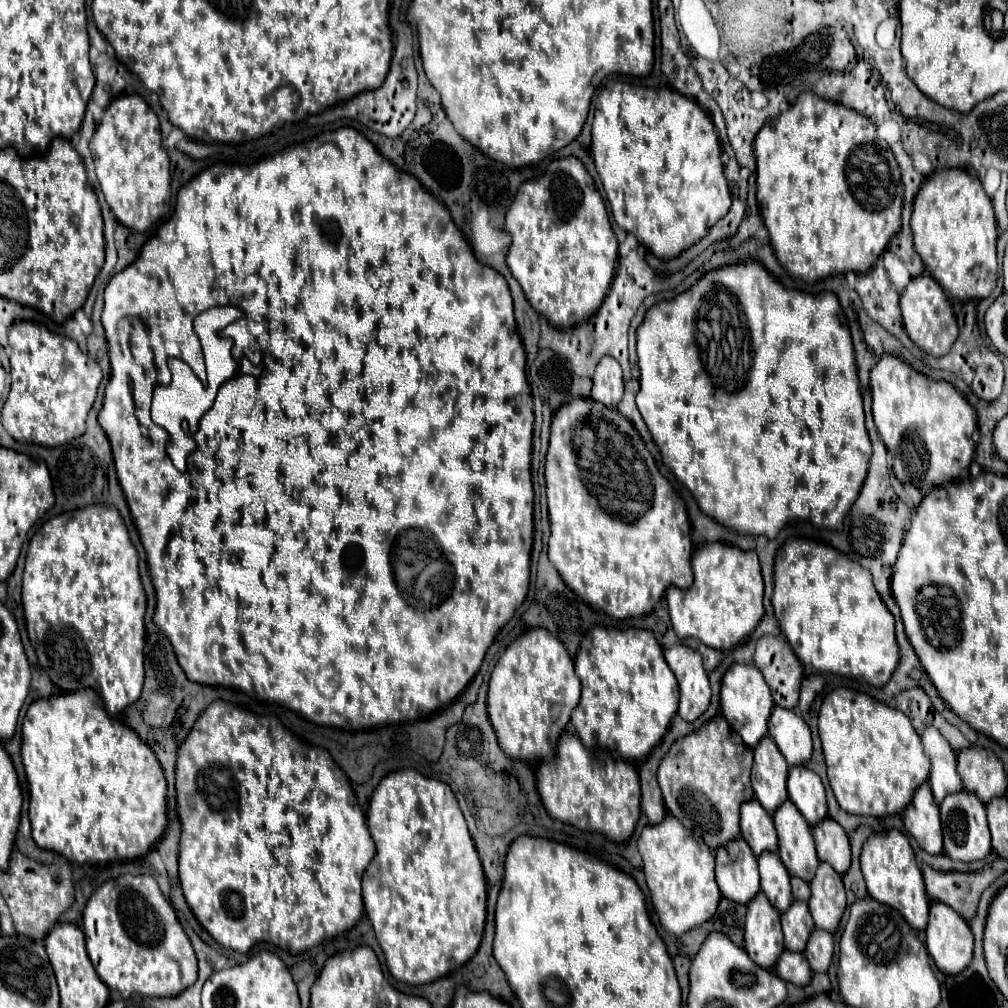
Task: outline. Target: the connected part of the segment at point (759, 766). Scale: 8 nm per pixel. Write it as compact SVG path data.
M768 735L754 749L754 767L752 767L752 787L760 805L772 815L784 799L788 799L786 791L786 775L788 765L780 749Z

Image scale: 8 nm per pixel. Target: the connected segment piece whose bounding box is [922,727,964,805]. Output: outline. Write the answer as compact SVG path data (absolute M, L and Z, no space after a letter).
M926 727L922 735L922 745L932 761L930 787L936 803L940 805L946 795L964 789L960 773L956 771L956 755L946 739L940 735L940 731L936 731L934 727Z

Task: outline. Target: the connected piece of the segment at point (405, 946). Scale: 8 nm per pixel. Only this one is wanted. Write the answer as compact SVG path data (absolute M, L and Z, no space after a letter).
M402 769L402 771L392 771L388 773L380 785L376 787L374 795L370 797L368 803L368 829L370 835L376 843L376 857L372 859L370 867L364 873L362 879L362 895L364 895L364 905L366 905L366 915L372 921L376 939L384 951L386 957L386 965L388 971L392 973L394 979L408 983L408 985L424 985L424 983L432 983L448 973L452 973L454 969L462 967L464 963L468 963L468 959L478 951L480 941L482 941L482 933L484 933L484 919L486 919L486 879L484 879L484 871L480 867L480 859L476 855L476 847L472 843L472 837L468 833L466 827L466 819L462 815L462 809L458 805L458 799L454 797L452 789L436 779L428 779L424 775L420 775L418 771L412 769Z

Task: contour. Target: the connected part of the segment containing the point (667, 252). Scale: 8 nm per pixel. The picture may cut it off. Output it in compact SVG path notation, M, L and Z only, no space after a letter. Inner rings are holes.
M610 81L598 97L592 121L592 157L610 201L612 217L620 229L634 233L654 257L672 259L694 247L716 219L730 211L732 197L724 179L722 151L710 115L692 99L672 87L642 87Z

